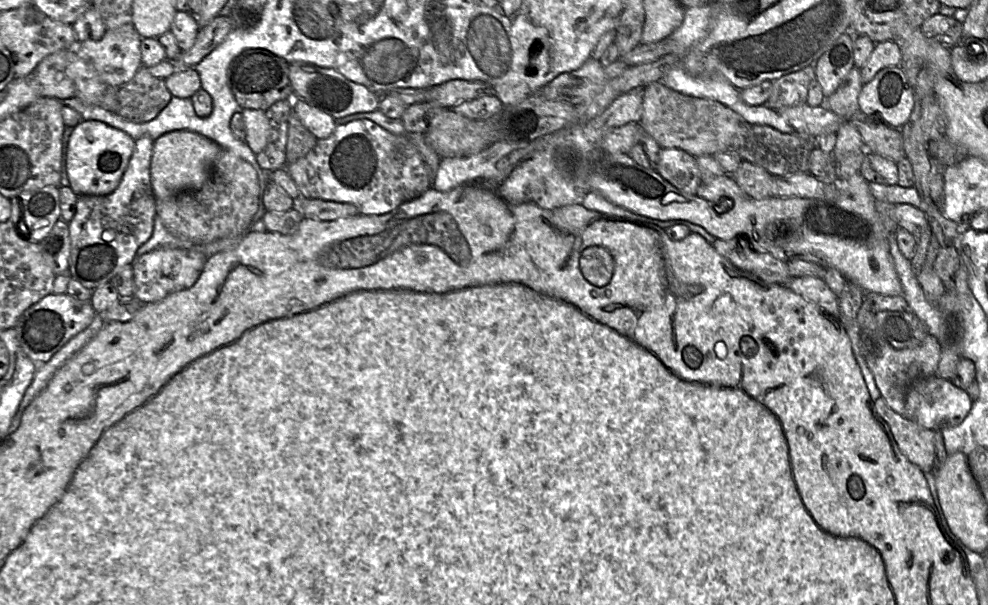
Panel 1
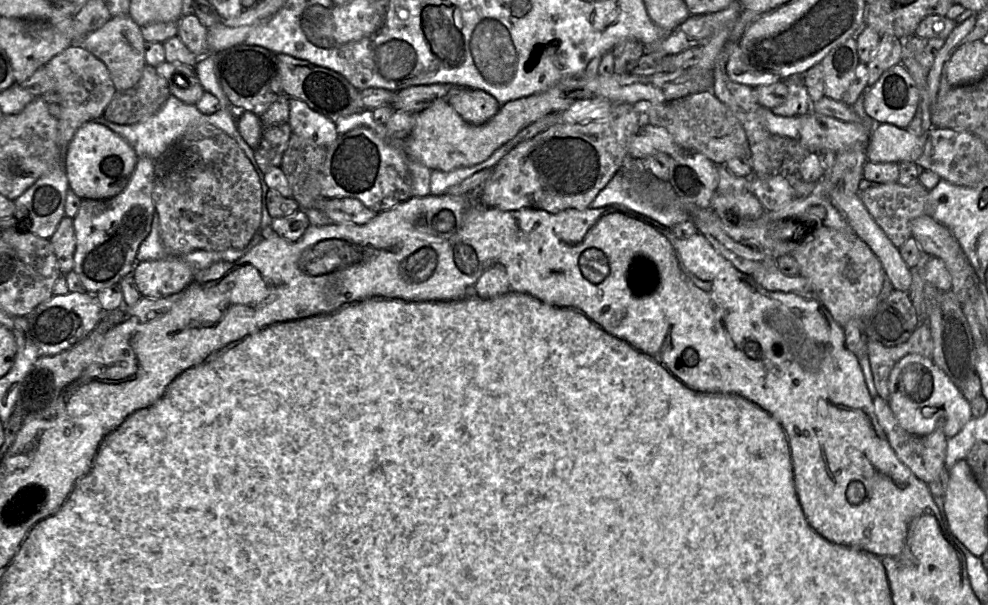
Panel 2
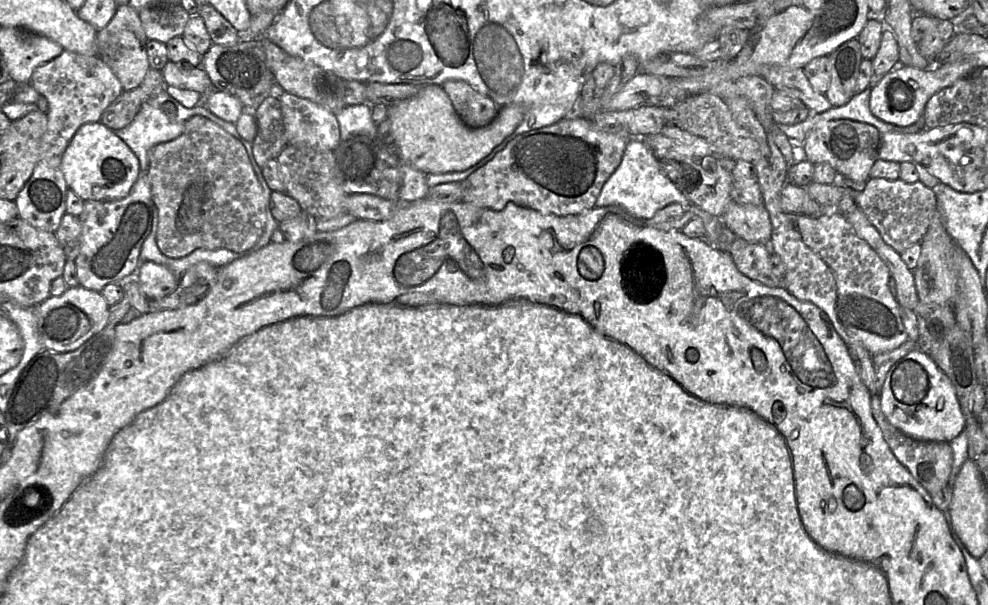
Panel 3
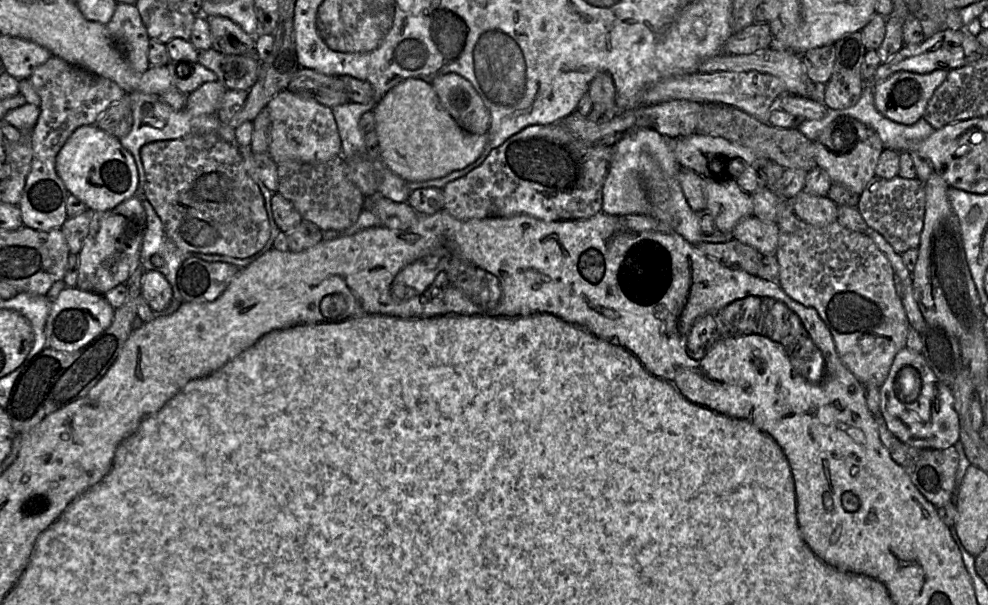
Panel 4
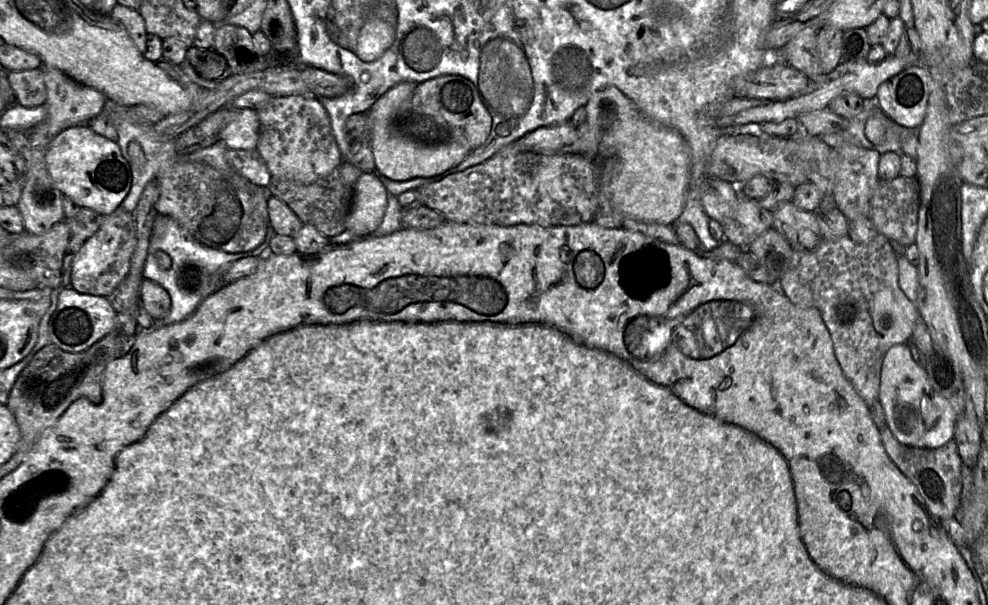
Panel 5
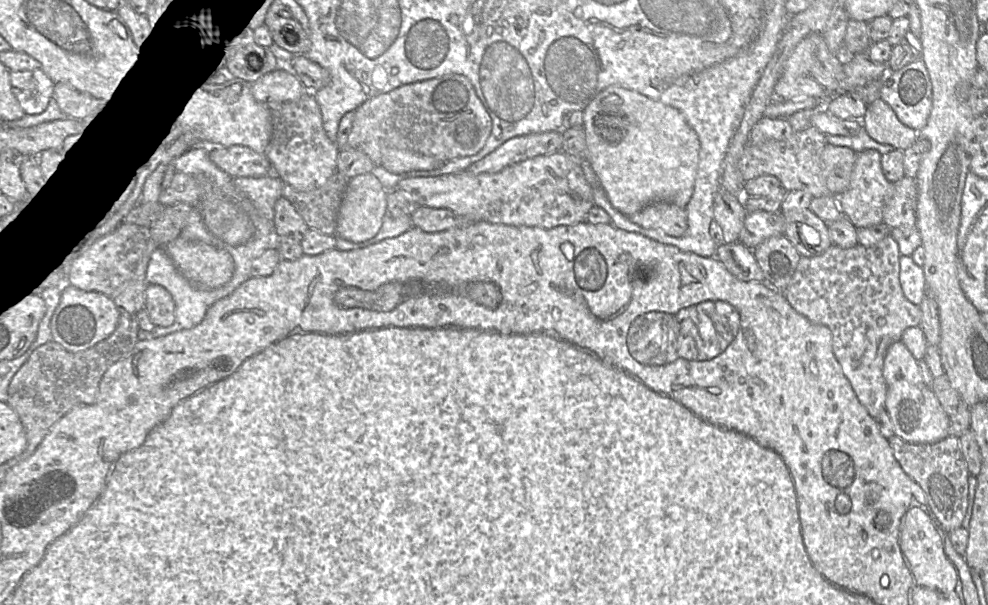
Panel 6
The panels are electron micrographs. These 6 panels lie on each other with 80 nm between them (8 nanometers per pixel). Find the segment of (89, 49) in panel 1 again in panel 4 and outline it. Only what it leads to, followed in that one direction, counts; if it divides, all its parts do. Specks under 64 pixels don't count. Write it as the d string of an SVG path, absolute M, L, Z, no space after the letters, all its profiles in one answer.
M118 3L106 28L136 71L144 72L151 66L148 59L150 37L135 4Z

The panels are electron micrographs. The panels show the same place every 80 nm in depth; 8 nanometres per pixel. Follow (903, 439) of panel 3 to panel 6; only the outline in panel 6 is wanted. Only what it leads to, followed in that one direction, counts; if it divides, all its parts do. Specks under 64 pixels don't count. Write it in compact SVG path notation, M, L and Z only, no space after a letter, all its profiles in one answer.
M893 435L887 440L901 468L923 490L942 527L947 532L961 527L968 508L970 474L962 455L959 438L948 436L935 443L909 443Z

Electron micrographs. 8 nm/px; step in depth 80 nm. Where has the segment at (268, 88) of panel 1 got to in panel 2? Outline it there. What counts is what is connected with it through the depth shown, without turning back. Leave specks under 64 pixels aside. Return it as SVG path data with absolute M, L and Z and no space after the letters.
M237 44L214 52L215 72L234 109L261 116L281 95L283 88L276 54L257 45Z

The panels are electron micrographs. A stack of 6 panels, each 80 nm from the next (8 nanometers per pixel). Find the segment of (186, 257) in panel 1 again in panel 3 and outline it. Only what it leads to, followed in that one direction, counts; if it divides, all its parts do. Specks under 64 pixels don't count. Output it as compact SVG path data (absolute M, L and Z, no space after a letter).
M152 261L140 263L136 278L149 300L161 299L169 295L177 288L179 282L168 267Z

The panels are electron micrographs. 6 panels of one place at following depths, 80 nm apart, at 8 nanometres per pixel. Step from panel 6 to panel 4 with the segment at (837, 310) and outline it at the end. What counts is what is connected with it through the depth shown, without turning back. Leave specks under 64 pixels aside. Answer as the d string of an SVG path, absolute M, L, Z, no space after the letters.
M791 213L781 216L775 257L779 263L779 285L792 299L817 310L829 328L843 364L865 385L885 382L896 354L906 348L909 321L895 289L894 272L886 256L866 233L851 231L838 221L815 226Z

